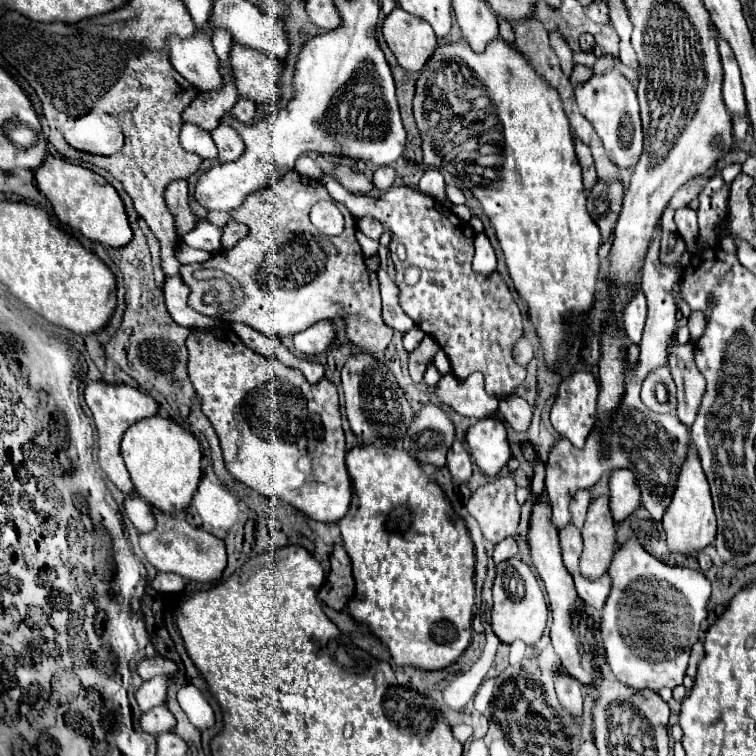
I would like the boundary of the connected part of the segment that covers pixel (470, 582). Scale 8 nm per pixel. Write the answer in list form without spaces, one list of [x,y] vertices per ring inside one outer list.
[[[356,446],[346,454],[346,468],[352,478],[354,486],[354,498],[348,514],[338,522],[342,532],[342,544],[352,560],[352,576],[356,582],[356,590],[352,600],[348,602],[348,612],[354,618],[354,622],[364,624],[374,636],[380,638],[380,642],[388,648],[394,664],[398,666],[414,666],[418,670],[442,670],[456,662],[460,654],[470,644],[470,626],[472,626],[472,608],[474,608],[474,544],[470,540],[470,534],[466,530],[464,520],[452,510],[450,502],[446,500],[444,492],[436,482],[430,482],[430,478],[418,468],[416,460],[406,450],[382,450],[376,446]]]

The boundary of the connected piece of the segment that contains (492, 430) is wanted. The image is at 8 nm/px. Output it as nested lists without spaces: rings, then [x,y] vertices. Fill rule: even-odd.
[[[484,418],[470,426],[466,432],[466,444],[474,464],[488,478],[496,476],[512,456],[506,440],[506,428],[494,418]]]

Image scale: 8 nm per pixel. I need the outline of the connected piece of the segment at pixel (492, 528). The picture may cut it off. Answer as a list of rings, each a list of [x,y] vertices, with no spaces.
[[[504,476],[480,486],[468,500],[468,512],[478,520],[484,538],[492,544],[516,534],[520,504],[516,502],[514,492],[514,480]]]

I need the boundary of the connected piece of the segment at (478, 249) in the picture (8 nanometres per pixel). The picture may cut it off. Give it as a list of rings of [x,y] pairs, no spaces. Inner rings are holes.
[[[478,234],[474,239],[474,262],[472,262],[472,270],[484,278],[490,278],[496,272],[496,254],[494,248],[490,246],[486,234]]]

